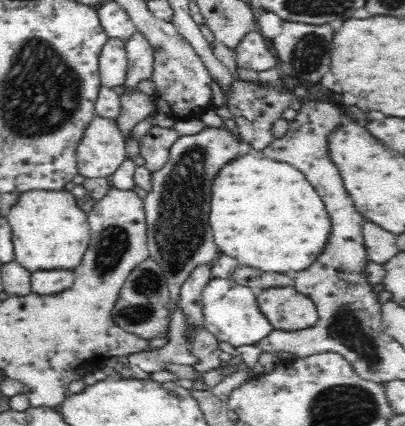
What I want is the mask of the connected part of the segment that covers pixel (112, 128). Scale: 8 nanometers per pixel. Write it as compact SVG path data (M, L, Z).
M94 113L76 148L78 173L83 177L112 175L126 159L124 137L117 118Z

